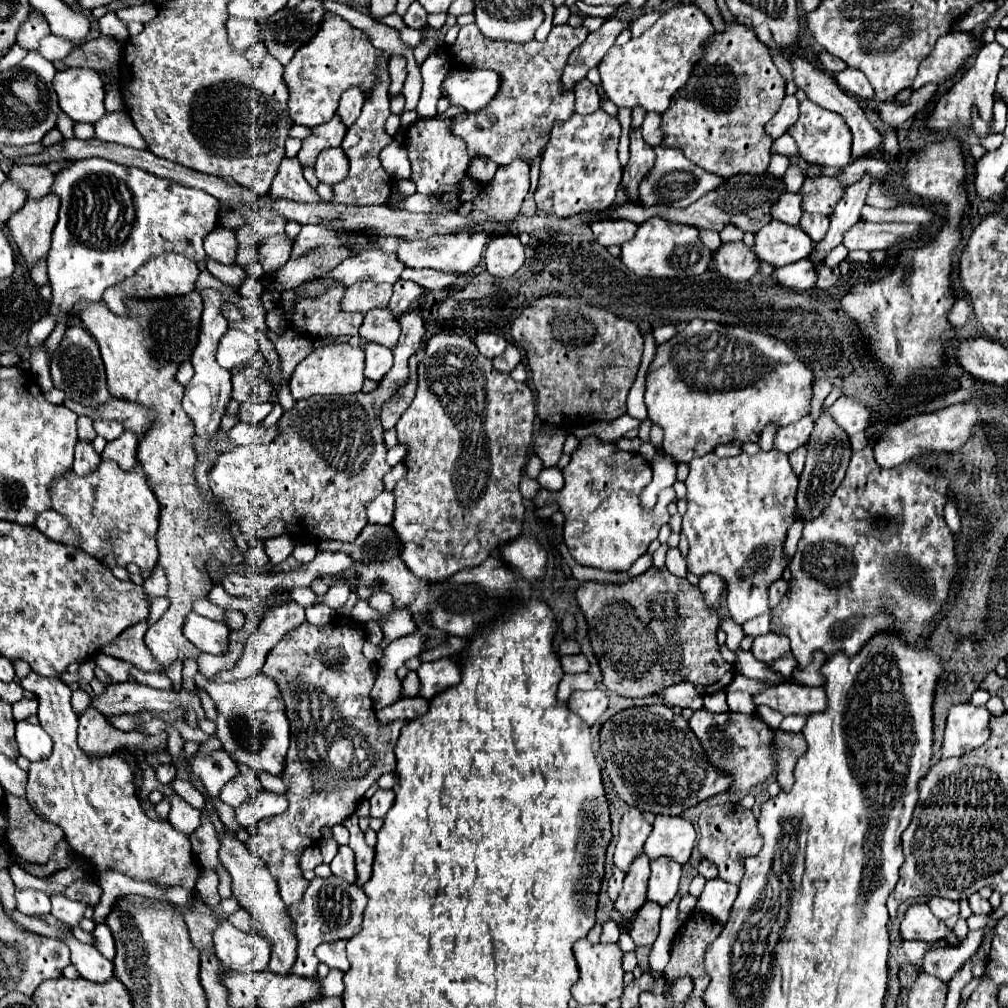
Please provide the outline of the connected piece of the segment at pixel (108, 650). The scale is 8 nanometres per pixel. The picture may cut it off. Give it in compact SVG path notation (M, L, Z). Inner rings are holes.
M143 621L125 629L115 641L105 645L101 652L111 657L117 657L117 659L123 659L123 661L129 661L141 671L159 669L159 665L151 657L151 651L143 643L143 635L148 627L148 622Z

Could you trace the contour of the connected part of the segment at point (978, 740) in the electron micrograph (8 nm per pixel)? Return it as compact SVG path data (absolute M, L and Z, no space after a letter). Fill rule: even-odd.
M971 703L953 705L947 715L941 759L959 757L989 739L989 711Z

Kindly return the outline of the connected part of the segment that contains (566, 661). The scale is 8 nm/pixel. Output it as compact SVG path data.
M563 655L561 665L565 673L583 673L587 671L587 659L583 655Z

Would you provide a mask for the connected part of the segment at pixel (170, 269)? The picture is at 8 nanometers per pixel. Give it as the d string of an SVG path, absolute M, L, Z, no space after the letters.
M161 253L159 257L151 257L151 261L143 263L137 269L135 277L127 277L119 285L109 287L103 293L103 301L107 303L107 307L113 313L125 315L127 309L123 305L123 299L127 299L127 297L141 297L141 299L149 297L151 299L151 297L165 297L165 295L185 295L185 293L193 291L197 275L199 275L199 269L197 269L195 261L191 261L189 257L183 257L181 253Z

